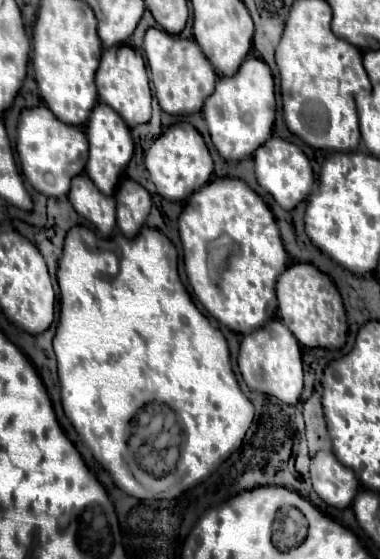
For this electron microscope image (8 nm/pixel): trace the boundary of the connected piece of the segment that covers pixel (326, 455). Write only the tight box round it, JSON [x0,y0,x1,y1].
[311,450,359,510]

